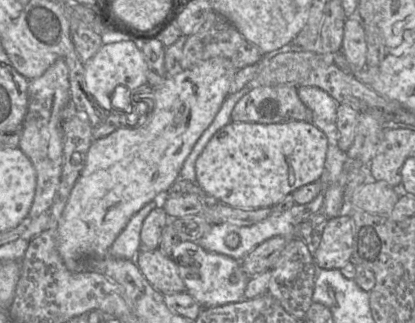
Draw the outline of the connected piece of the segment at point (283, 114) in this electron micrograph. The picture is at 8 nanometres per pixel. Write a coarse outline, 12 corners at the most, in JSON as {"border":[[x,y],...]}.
{"border":[[293,84],[253,87],[234,122],[311,120]]}

